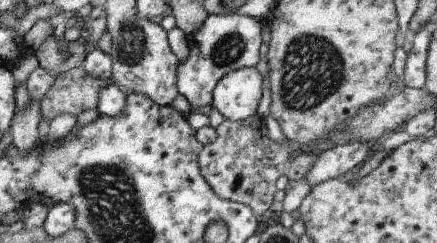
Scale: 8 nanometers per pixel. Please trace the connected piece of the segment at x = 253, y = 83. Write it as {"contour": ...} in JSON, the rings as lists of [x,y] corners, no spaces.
{"contour":[[[254,67],[240,68],[227,73],[212,92],[212,103],[228,121],[242,121],[252,117],[262,96],[262,82]]]}

